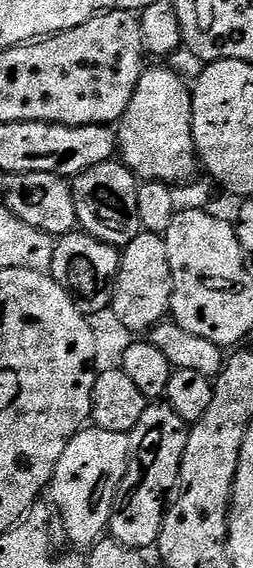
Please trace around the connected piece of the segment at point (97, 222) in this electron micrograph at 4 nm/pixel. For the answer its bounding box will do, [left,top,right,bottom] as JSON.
[72,161,142,249]

